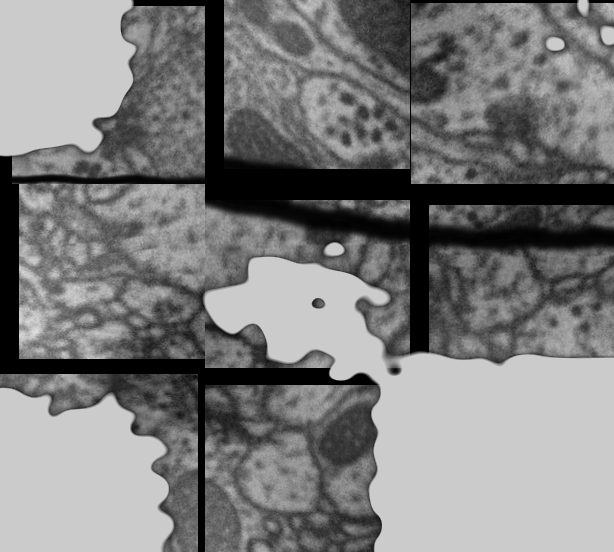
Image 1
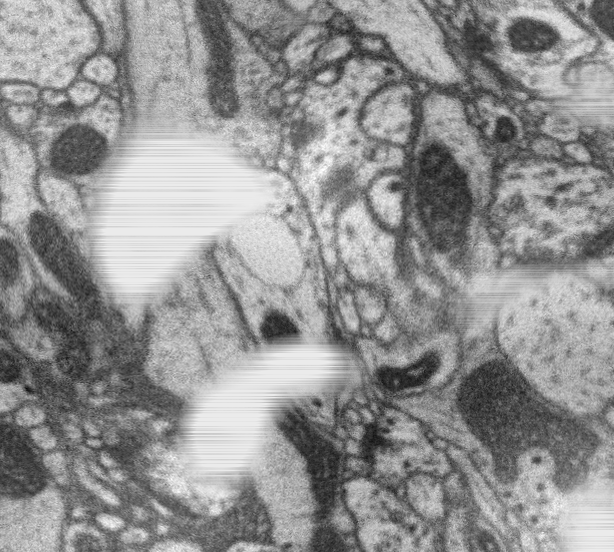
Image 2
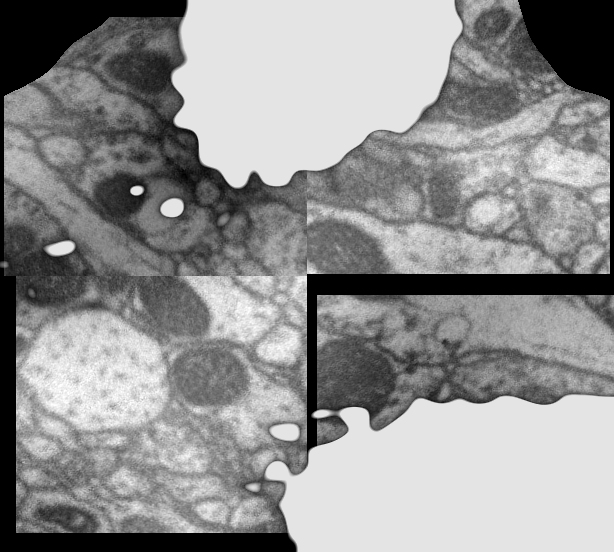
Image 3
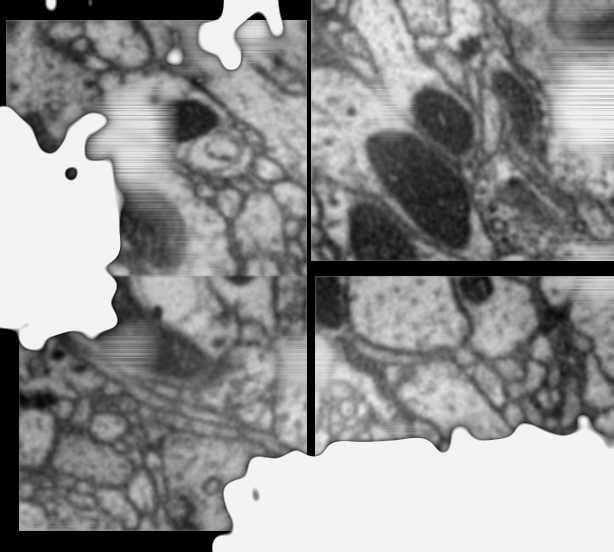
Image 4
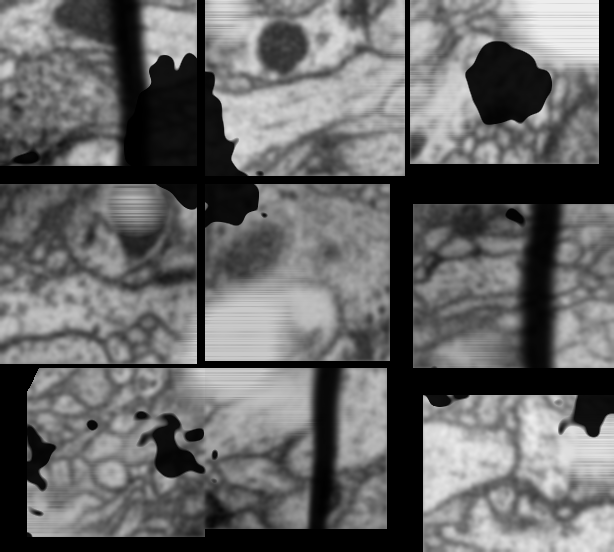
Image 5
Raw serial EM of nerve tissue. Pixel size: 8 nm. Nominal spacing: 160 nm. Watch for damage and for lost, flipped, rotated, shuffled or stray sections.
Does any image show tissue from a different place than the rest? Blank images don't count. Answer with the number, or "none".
1

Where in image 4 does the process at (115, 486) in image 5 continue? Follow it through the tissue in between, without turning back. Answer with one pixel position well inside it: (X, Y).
(141, 489)

